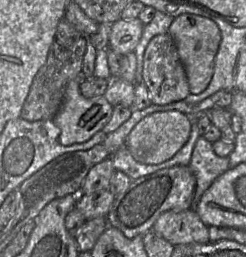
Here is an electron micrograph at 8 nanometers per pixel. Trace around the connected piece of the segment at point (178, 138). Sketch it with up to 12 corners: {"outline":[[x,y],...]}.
{"outline":[[154,113],[125,141],[133,158],[155,165],[188,141],[191,119]]}

